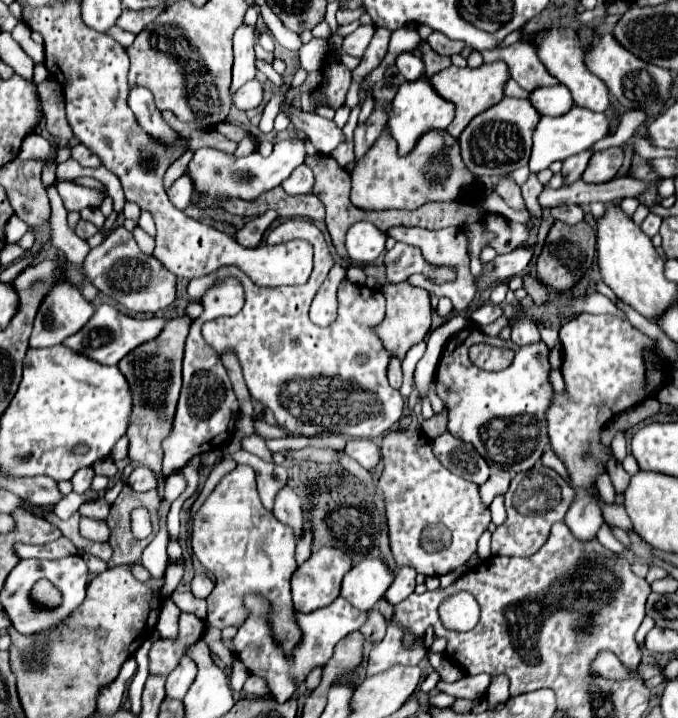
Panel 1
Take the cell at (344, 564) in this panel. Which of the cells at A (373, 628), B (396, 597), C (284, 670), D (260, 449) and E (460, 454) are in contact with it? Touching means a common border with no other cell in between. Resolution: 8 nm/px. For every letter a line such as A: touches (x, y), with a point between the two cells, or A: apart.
A: apart
B: apart
C: touches (317, 608)
D: apart
E: apart

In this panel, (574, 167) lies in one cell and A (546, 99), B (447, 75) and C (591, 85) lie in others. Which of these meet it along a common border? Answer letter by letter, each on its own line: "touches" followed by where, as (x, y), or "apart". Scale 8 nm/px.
A: apart
B: apart
C: apart

